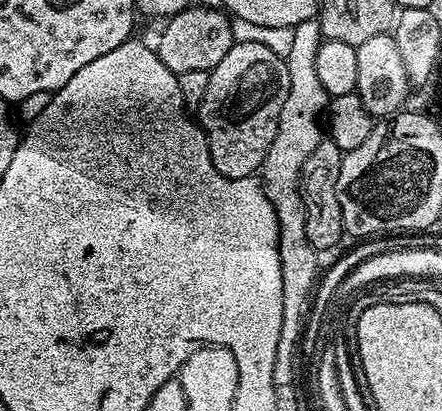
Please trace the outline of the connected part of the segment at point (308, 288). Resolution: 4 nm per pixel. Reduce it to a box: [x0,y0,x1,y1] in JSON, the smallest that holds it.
[261,18,329,387]

